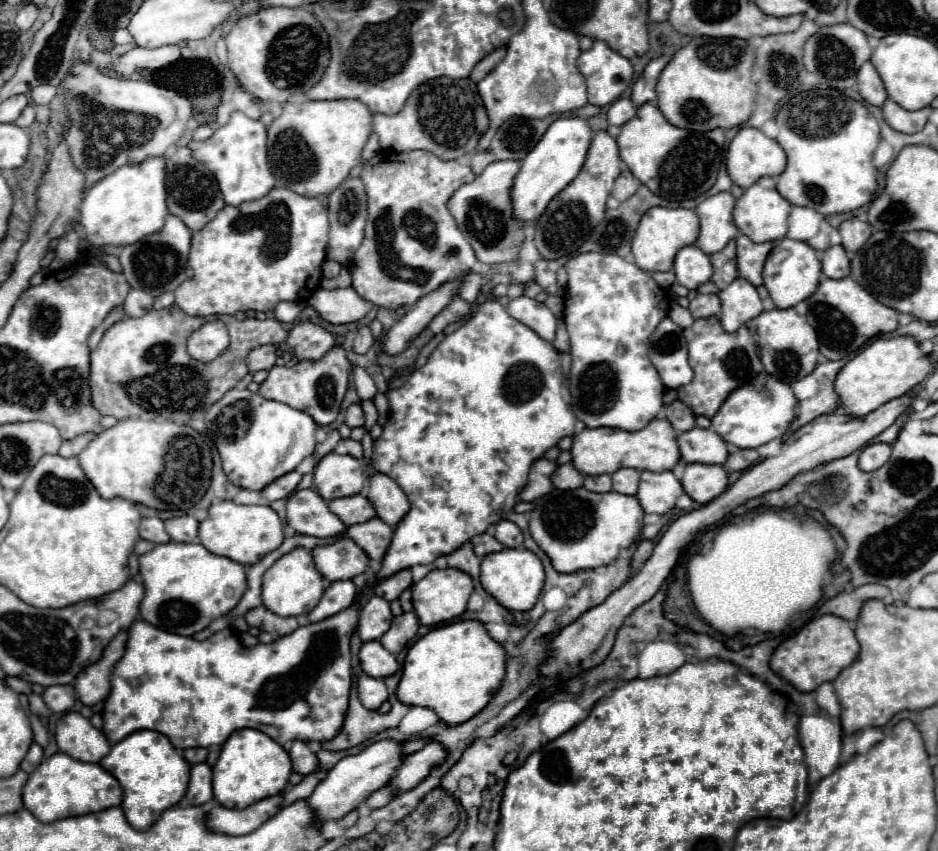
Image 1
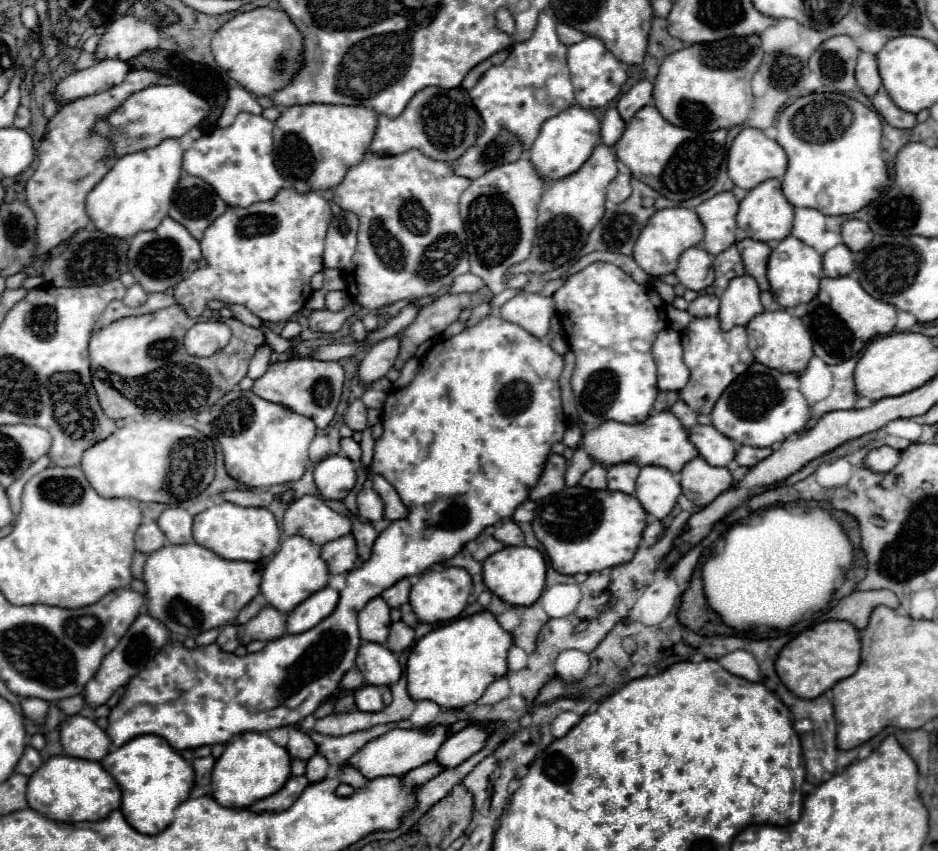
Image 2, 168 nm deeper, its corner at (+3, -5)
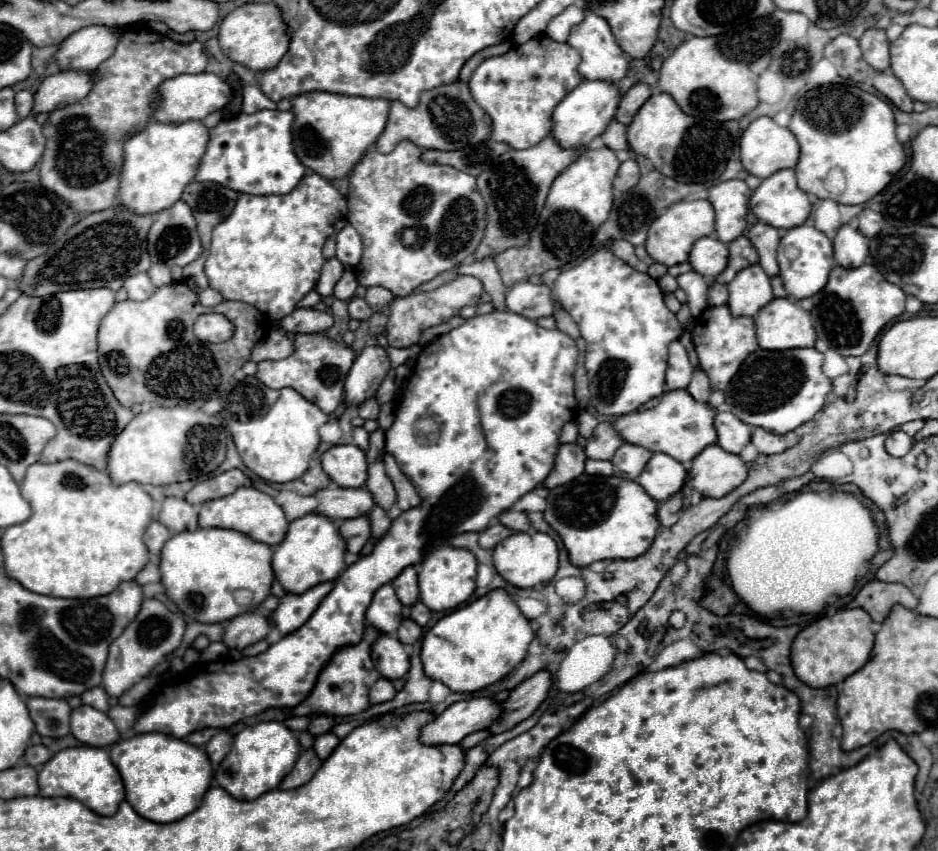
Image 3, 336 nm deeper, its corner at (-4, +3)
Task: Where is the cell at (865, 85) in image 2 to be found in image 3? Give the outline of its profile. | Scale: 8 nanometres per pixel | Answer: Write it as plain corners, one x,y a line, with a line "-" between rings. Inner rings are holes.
869,28
861,38
859,38
859,46
863,52
863,58
867,60
867,64
881,72
889,68
889,40
885,36
883,30
879,28

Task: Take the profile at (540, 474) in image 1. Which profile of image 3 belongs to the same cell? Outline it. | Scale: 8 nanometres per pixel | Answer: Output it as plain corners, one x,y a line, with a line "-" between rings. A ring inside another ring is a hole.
561,444
557,460
555,460
555,468
545,478
543,486
553,490
555,486
561,486
561,484
575,480
577,476
583,474
585,460
587,460
585,450
579,444

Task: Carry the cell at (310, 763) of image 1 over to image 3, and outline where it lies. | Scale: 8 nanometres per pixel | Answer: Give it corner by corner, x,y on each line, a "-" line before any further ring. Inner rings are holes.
321,714
321,716
317,716
317,718
311,720
311,724
309,724
307,730
309,730
313,736
321,736
321,734
325,734
325,732
331,732
333,726
335,726
335,718
333,718
333,716
327,716
327,714

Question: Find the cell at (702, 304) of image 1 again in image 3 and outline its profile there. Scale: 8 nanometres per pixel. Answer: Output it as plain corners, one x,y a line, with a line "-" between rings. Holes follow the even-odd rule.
713,284
709,290
709,306
721,306
727,304
727,286
725,284

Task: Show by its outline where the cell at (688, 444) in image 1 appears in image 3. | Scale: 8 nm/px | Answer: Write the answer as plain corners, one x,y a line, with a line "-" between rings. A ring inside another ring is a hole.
719,412
715,416
715,428
719,436
717,444
731,454
739,454
751,442
751,426
735,418
731,412

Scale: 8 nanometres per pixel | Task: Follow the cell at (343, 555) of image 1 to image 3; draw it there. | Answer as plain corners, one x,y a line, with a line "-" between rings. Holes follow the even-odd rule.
357,516
357,518
351,518
351,520
343,520
343,524
339,526
339,532
347,542
347,550
353,552
353,554
359,554
363,544
371,536
369,516

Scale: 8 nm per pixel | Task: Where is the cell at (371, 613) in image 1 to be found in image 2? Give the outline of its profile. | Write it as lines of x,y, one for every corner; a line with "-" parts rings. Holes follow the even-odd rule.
380,596
370,600
358,612
358,628
360,628
362,640
378,642
378,644
386,642
388,630
390,630
390,608

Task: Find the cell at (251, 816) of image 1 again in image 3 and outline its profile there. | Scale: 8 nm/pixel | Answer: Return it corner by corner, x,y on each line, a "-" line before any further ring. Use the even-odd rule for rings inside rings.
313,748
309,750
303,750
301,756
297,758
291,774
287,774
287,778
283,778
281,782
281,788
283,790
293,790
305,782
309,782
313,778
313,774
319,770
321,766
321,758
315,754

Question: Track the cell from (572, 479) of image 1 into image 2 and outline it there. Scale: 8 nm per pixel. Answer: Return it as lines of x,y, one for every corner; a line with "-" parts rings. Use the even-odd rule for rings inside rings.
578,448
578,450
574,452
574,456
568,460
568,468
566,468
566,472
564,472
564,482
566,482
566,486
578,486
580,478
584,476
584,472
588,472
592,466
594,466
592,460

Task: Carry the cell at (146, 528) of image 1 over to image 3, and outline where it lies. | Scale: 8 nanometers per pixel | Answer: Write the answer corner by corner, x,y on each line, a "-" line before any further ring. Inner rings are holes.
151,522
145,532
145,544
153,556
159,556
163,544
171,538
171,530
167,530
161,522

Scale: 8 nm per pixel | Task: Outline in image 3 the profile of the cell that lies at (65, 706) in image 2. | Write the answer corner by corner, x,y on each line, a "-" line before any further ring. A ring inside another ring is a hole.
101,686
83,692
81,700
83,700
83,704
89,704
89,706
93,706
93,708
97,708
97,710
103,710
103,712
107,712
107,710
111,708
111,704
109,704
109,694
107,694

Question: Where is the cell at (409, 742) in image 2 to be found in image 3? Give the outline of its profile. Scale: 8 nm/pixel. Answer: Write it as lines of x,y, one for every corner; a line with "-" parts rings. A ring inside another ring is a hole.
471,698
455,702
421,730
425,744
457,744
467,734
489,728
503,714
493,698

